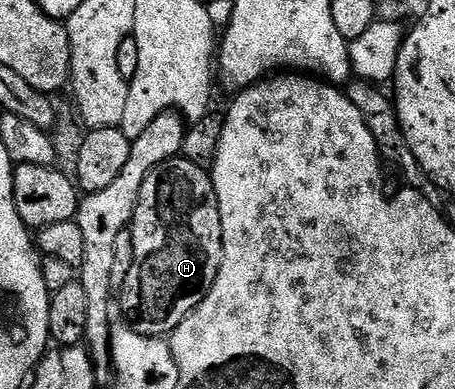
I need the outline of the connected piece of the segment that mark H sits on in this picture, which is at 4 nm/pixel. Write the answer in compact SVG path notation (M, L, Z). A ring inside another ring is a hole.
M172 159L152 171L139 192L129 232L133 239L133 267L121 294L126 324L141 336L170 338L171 332L209 295L223 262L221 215L210 172L182 159Z

